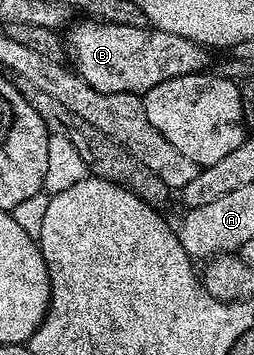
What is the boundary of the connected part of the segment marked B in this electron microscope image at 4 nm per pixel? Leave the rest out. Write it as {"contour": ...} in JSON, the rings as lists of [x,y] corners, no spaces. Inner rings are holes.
{"contour":[[[89,18],[79,19],[71,23],[64,32],[64,48],[70,54],[69,63],[78,77],[92,90],[104,94],[124,94],[132,92],[145,94],[152,86],[160,86],[160,82],[168,82],[172,78],[180,78],[197,72],[205,73],[210,64],[211,49],[204,44],[197,44],[188,38],[180,38],[180,34],[168,34],[164,30],[147,26],[124,26],[123,24],[103,24],[101,20]]]}

